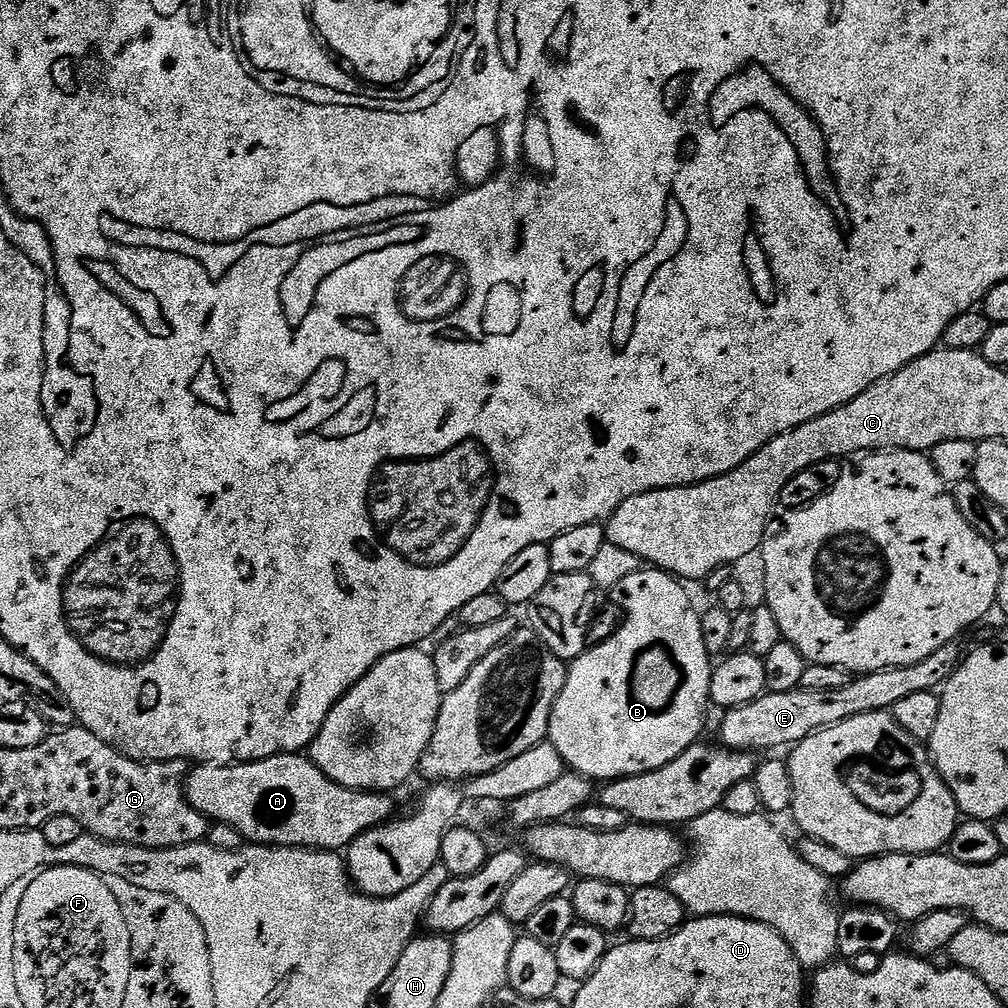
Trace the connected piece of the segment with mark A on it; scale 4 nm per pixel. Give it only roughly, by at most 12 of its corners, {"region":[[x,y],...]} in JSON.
{"region":[[304,754],[201,764],[186,795],[265,846],[344,850],[393,815]]}

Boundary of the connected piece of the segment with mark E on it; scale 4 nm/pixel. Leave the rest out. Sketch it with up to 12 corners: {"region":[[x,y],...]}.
{"region":[[961,645],[841,688],[765,691],[723,713],[738,752],[801,744],[858,714],[939,689]]}

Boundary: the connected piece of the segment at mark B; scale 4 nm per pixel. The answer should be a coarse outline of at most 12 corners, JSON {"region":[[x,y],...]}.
{"region":[[651,566],[567,665],[548,740],[593,782],[701,739],[701,613]]}

